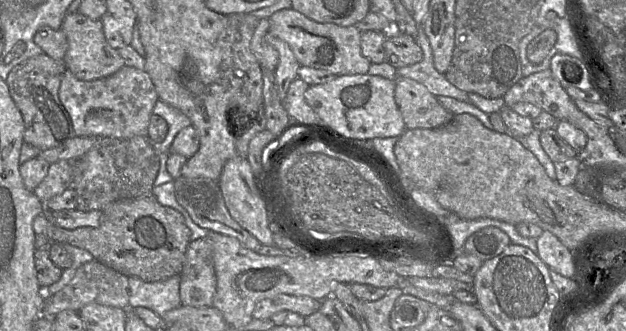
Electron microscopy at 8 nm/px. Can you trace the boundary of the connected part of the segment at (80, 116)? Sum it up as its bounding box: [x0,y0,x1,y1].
[59,65,159,139]

